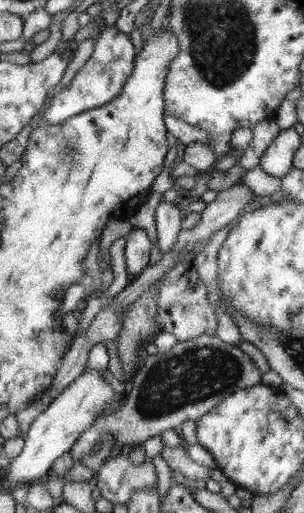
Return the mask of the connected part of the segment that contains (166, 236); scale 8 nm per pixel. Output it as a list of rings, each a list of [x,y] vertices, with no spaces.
[[[160,199],[155,212],[156,232],[158,232],[156,245],[159,251],[166,255],[172,251],[174,244],[176,244],[176,239],[180,231],[182,231],[182,218],[176,204],[176,201],[161,202]]]

